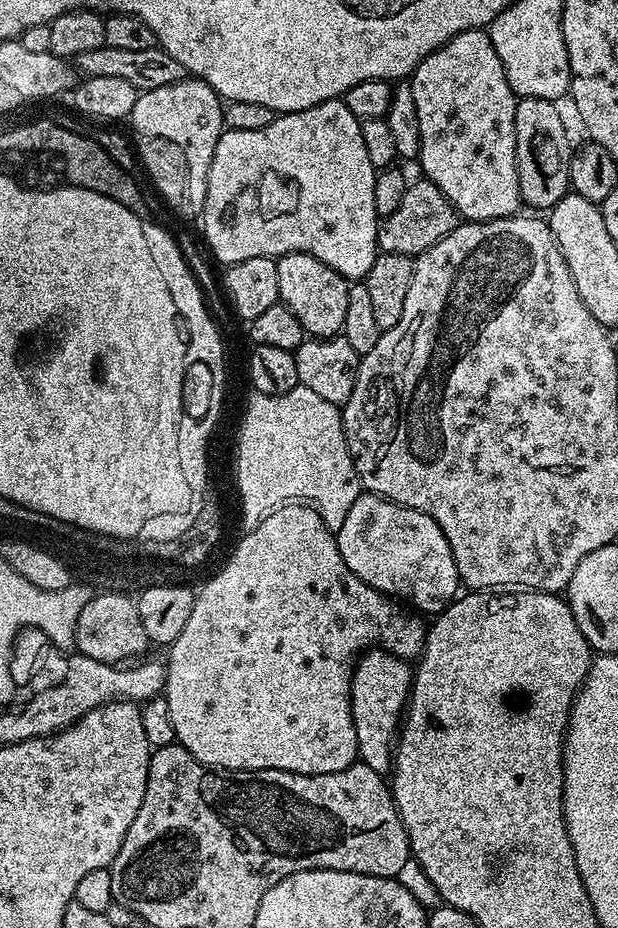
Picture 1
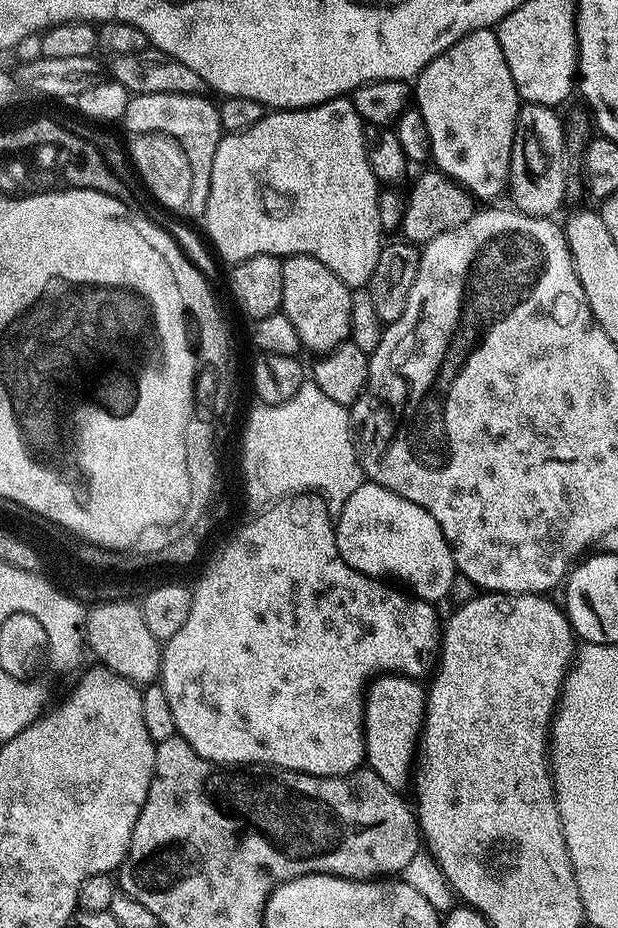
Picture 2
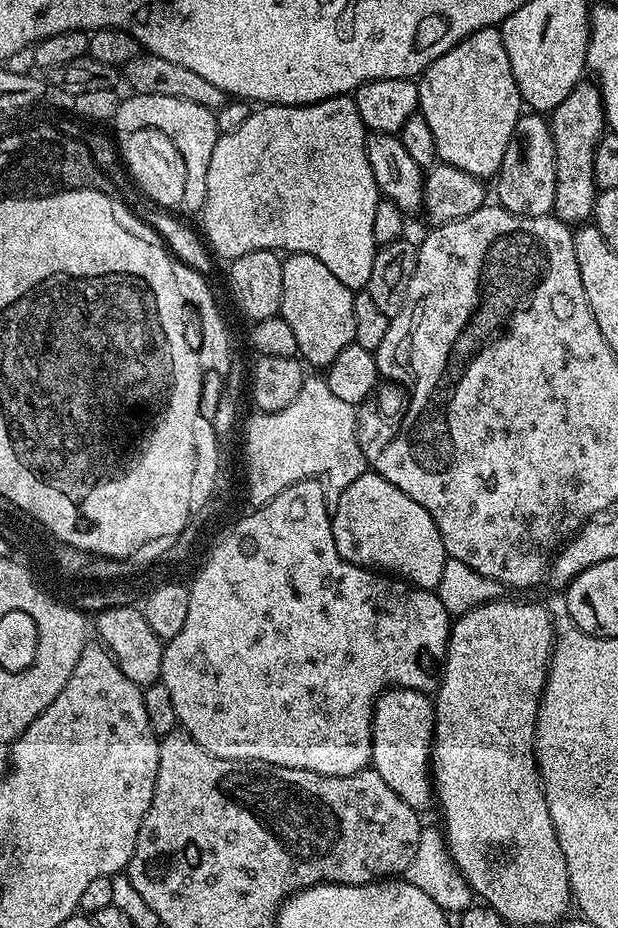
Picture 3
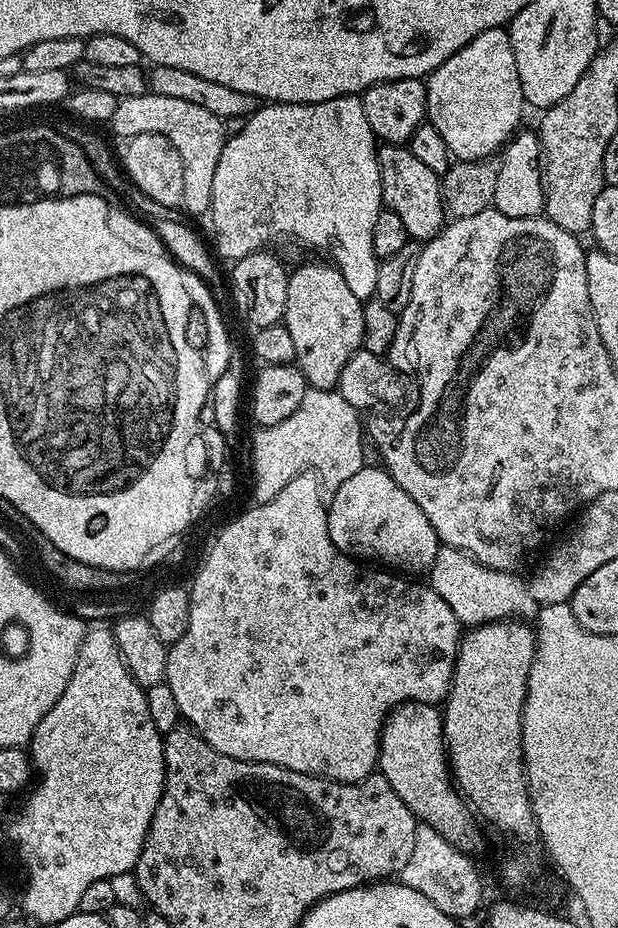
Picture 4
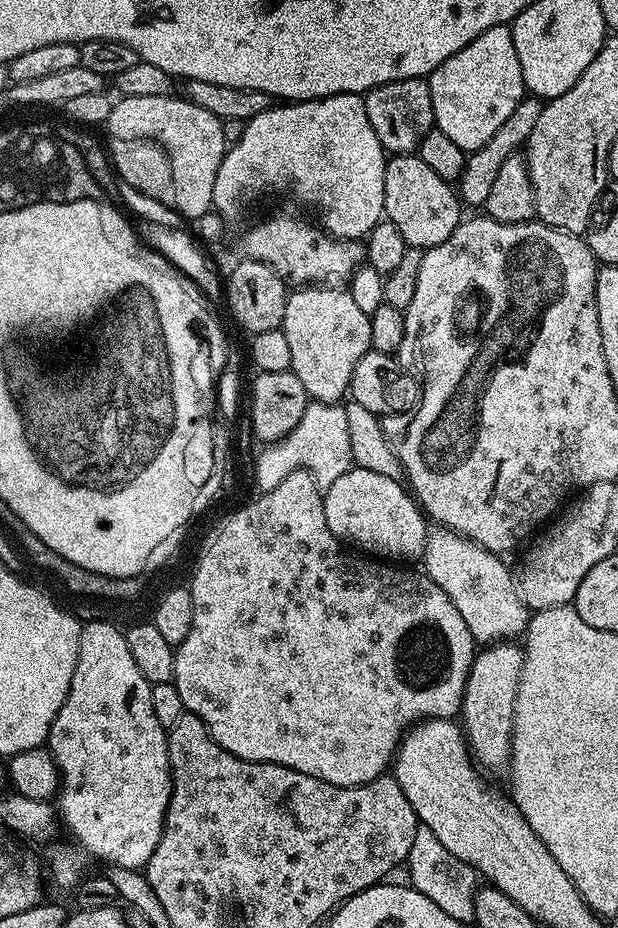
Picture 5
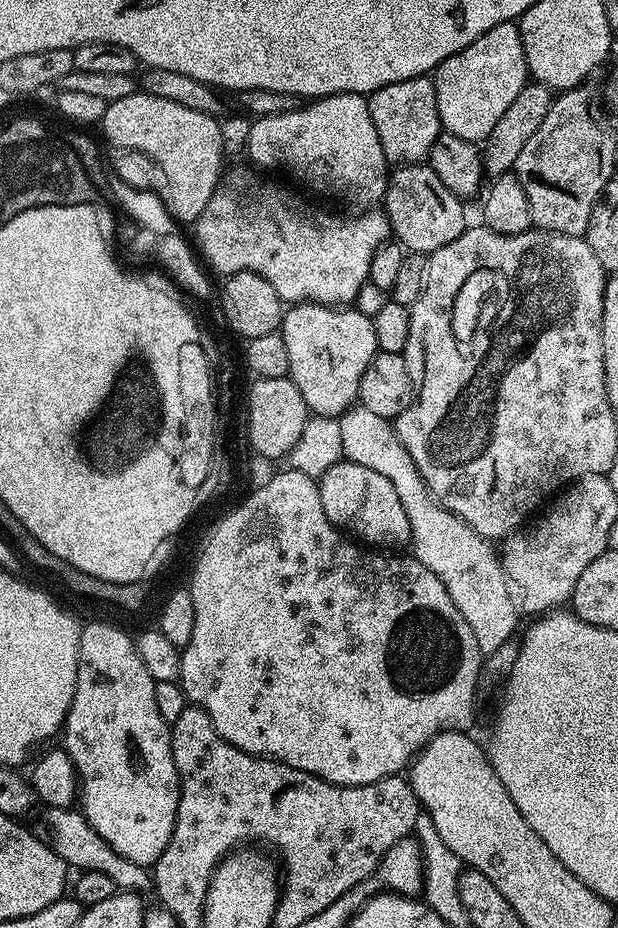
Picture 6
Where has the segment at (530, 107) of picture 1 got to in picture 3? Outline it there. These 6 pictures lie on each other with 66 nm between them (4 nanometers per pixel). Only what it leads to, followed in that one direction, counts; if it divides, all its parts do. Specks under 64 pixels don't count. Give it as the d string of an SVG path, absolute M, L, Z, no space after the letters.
M524 114L514 126L514 134L510 134L510 146L506 146L506 155L502 157L502 166L500 171L494 177L496 183L496 192L494 188L494 196L497 196L499 207L505 208L510 214L515 216L529 216L530 218L538 218L539 216L547 216L552 212L554 206L554 190L556 189L556 155L554 154L554 138L552 137L552 125L543 115L540 114Z

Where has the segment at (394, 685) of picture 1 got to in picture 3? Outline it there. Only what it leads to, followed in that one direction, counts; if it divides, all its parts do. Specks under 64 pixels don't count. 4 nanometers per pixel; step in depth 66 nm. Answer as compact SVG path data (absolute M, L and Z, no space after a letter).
M387 688L372 710L372 759L370 766L406 802L417 810L433 807L432 731L434 700L429 693L409 688Z

